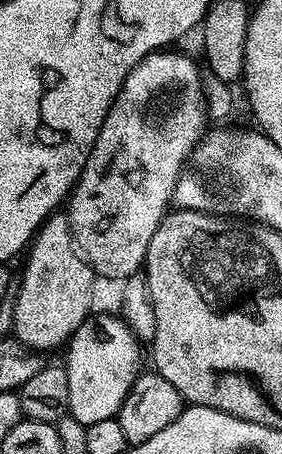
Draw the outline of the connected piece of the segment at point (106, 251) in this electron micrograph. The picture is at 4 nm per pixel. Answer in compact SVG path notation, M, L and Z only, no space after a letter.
M172 50L151 52L130 71L68 197L70 233L82 259L101 279L103 276L106 280L122 282L145 265L148 242L152 242L156 226L160 226L168 211L184 161L204 134L204 86L198 82L198 68L189 55L178 50L168 51Z

